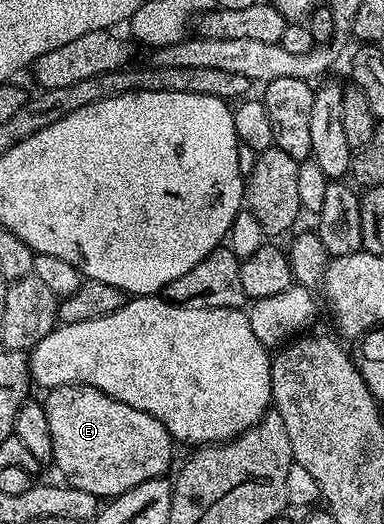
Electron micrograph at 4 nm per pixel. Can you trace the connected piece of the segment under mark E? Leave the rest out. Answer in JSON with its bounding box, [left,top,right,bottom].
[45,386,176,500]

